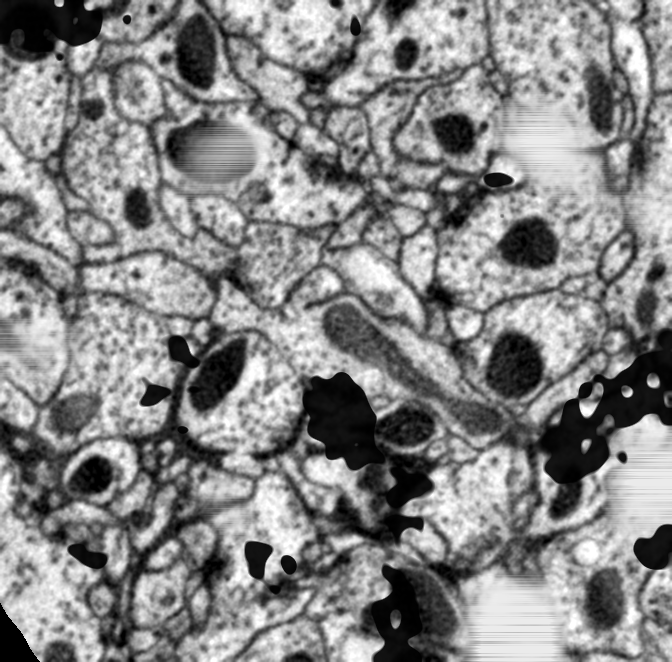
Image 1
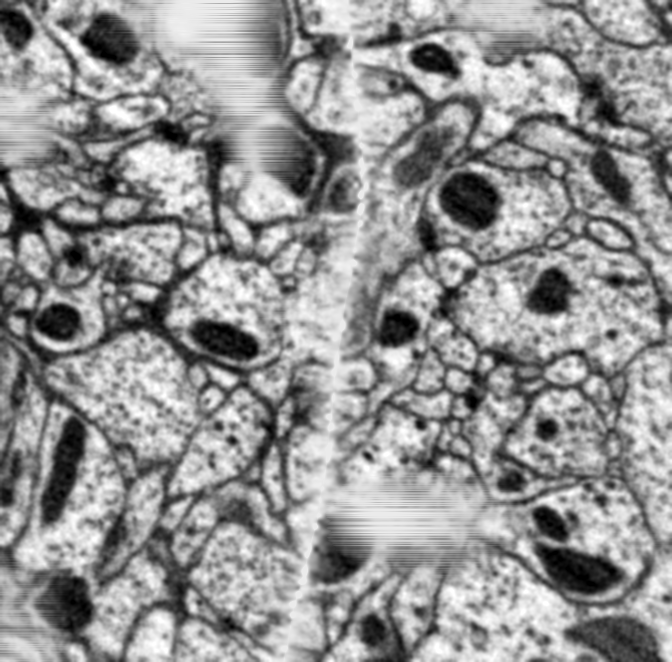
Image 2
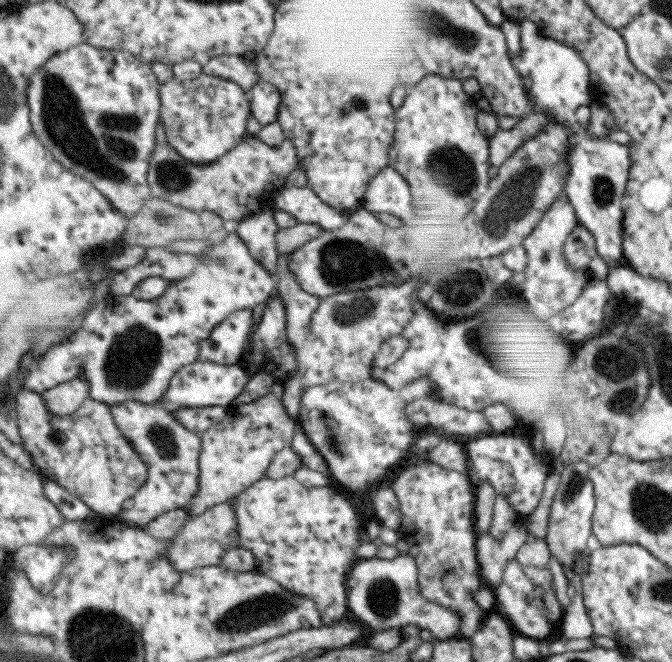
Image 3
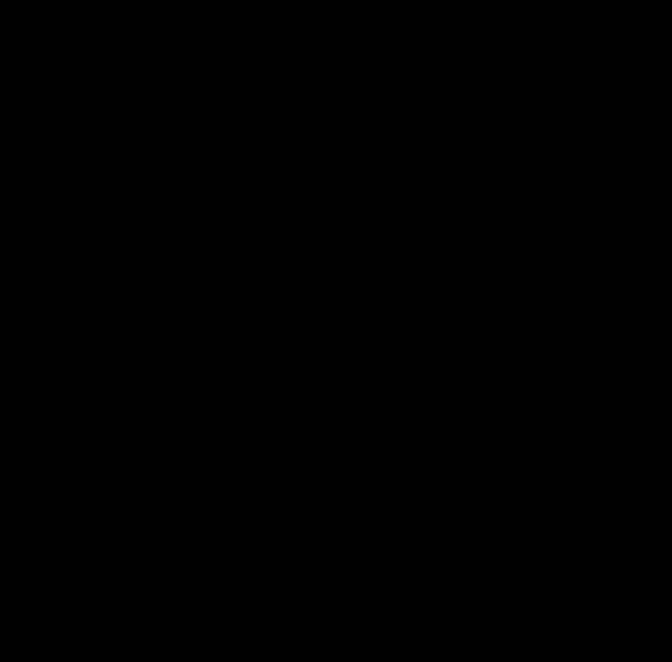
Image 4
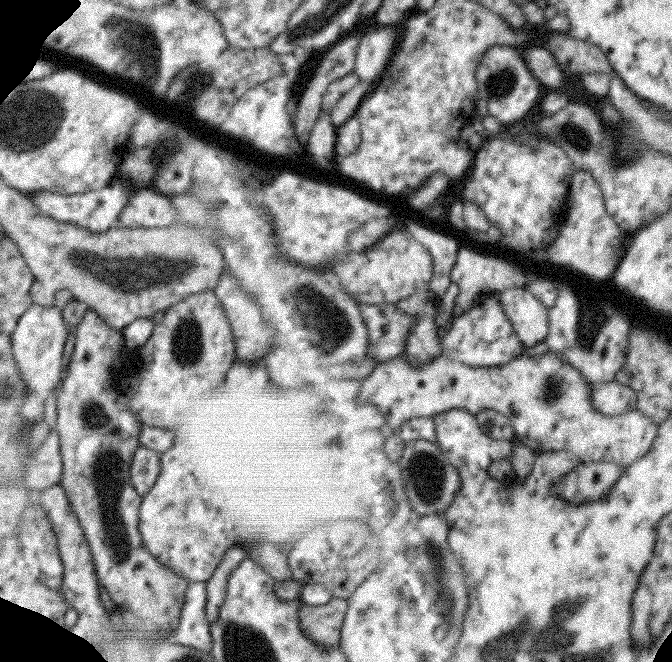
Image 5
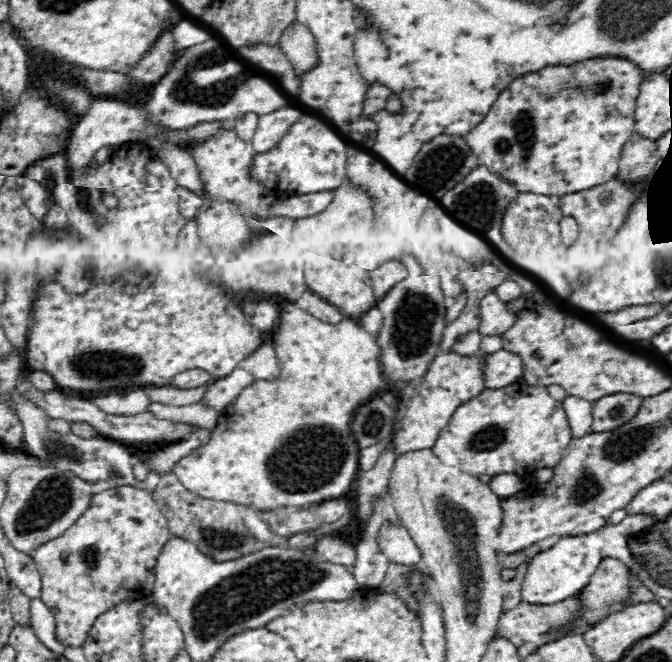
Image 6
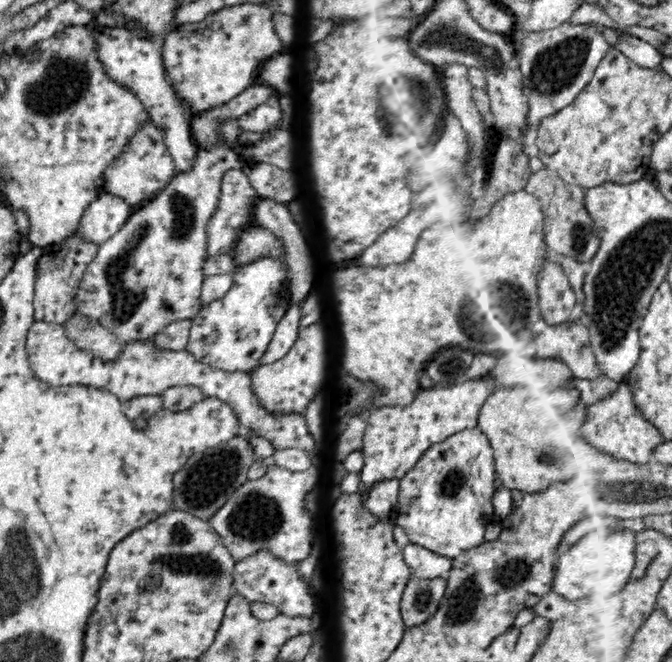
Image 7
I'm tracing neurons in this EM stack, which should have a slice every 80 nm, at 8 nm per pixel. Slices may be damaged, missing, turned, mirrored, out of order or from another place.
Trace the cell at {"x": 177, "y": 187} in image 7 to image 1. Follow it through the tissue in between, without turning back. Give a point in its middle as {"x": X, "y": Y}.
{"x": 89, "y": 230}

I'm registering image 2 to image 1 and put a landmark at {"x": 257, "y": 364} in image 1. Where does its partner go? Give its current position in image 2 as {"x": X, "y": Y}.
{"x": 253, "y": 326}

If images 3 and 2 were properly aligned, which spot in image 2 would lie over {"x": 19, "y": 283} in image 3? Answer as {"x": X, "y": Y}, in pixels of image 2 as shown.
{"x": 433, "y": 645}

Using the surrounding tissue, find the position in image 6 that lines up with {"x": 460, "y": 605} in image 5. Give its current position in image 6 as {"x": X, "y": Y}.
{"x": 525, "y": 76}

